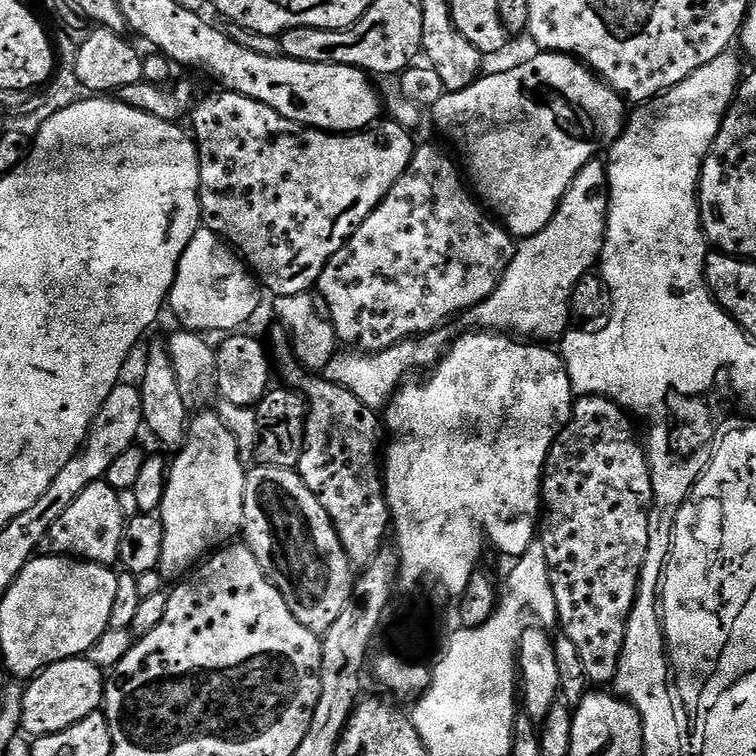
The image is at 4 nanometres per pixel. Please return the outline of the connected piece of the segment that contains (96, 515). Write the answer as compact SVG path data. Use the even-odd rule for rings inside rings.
M107 482L86 486L78 498L74 498L70 510L50 526L46 537L46 548L53 556L70 556L77 560L88 560L91 564L112 566L120 559L120 547L124 537L126 517L121 493Z

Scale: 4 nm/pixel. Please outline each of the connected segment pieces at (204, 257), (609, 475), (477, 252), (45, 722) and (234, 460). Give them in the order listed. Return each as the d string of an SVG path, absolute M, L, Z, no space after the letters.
M201 226L178 262L166 304L170 312L172 308L181 329L201 334L232 334L243 329L240 327L259 310L260 292L261 285L243 259L209 228Z
M582 396L579 397L572 405L572 416L568 419L568 423L560 429L560 432L556 435L556 441L554 446L550 450L548 455L548 461L544 464L544 479L542 481L542 515L538 521L538 540L542 544L544 550L546 550L546 562L548 563L549 582L552 584L554 598L556 599L556 615L558 617L558 624L561 624L563 635L568 636L574 646L578 649L578 654L582 657L582 666L586 666L586 678L589 685L592 686L608 686L608 683L615 681L620 674L620 655L624 649L624 643L626 642L626 632L628 630L628 619L632 614L632 608L636 604L636 599L640 595L640 575L644 569L644 563L648 557L648 547L650 546L650 518L652 517L652 502L655 500L656 495L652 489L652 471L648 465L648 453L645 445L636 437L636 428L634 425L633 417L629 413L625 412L619 404L615 404L613 400L609 400L606 396Z
M421 143L412 155L412 161L406 170L406 174L402 174L402 178L398 178L398 182L394 184L390 190L390 194L386 194L384 201L372 211L370 218L366 218L366 222L362 222L362 226L358 226L358 230L348 239L346 246L342 246L342 250L338 250L338 254L334 254L334 258L330 258L330 262L326 262L326 266L322 270L318 281L318 293L320 292L325 306L328 307L328 312L326 311L327 319L331 321L341 345L347 346L352 350L371 354L386 350L395 344L400 344L403 340L425 336L427 332L443 329L445 327L444 323L451 316L456 316L459 312L460 315L467 313L468 309L473 308L476 304L482 303L486 298L490 298L493 290L500 285L500 280L503 278L504 272L510 266L510 262L516 253L518 247L517 241L503 224L493 219L481 207L477 197L466 187L457 161L455 159L453 160L442 149L435 148L432 144Z
M86 658L54 662L43 672L31 677L30 683L25 687L22 718L20 719L21 729L25 733L28 731L29 737L35 738L46 734L58 734L58 730L66 730L66 726L74 726L74 722L82 722L82 718L86 718L91 712L101 711L105 683L105 669L94 666L94 662L90 662Z
M215 411L200 412L191 417L188 441L175 453L168 470L168 485L158 513L164 527L162 558L158 569L164 582L176 582L187 577L209 554L225 547L241 535L244 527L244 491L246 464L240 458L236 437Z

